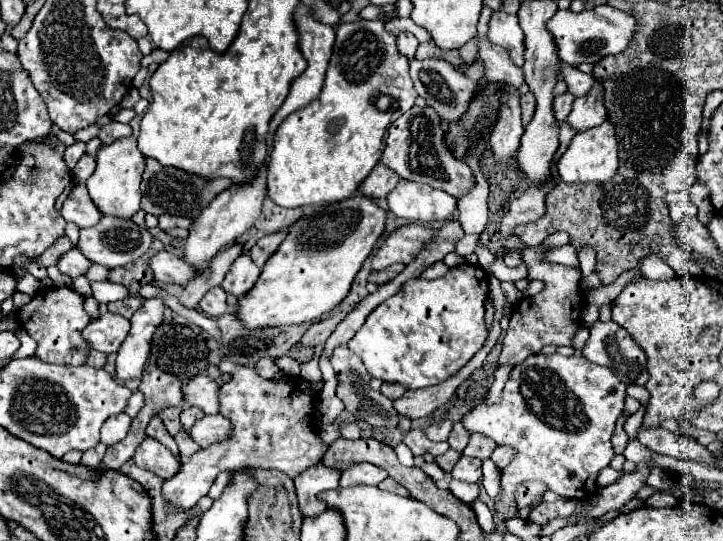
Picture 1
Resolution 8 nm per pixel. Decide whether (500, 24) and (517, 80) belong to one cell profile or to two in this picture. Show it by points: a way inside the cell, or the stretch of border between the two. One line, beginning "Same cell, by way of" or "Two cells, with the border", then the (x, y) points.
Two cells, with the border (486, 36), (494, 45), (501, 46), (501, 48), (504, 48), (509, 53), (509, 56), (512, 58), (513, 64), (522, 69)

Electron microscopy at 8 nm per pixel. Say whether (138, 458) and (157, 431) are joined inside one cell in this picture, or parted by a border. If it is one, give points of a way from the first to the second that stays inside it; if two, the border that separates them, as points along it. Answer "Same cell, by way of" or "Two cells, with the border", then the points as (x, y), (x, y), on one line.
Two cells, with the border (146, 437), (158, 440), (159, 442), (161, 442), (162, 445), (165, 445), (176, 457), (179, 458)

